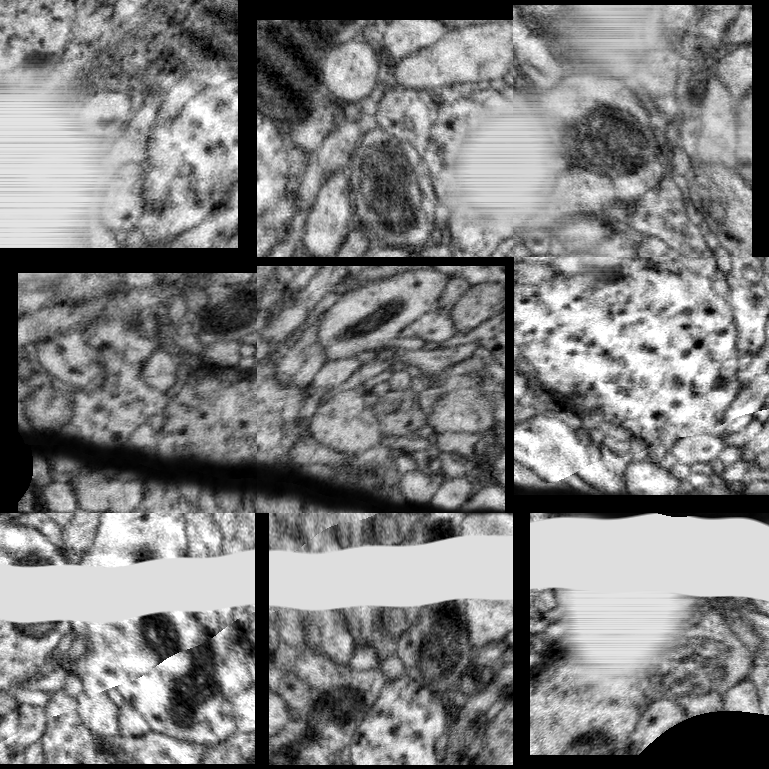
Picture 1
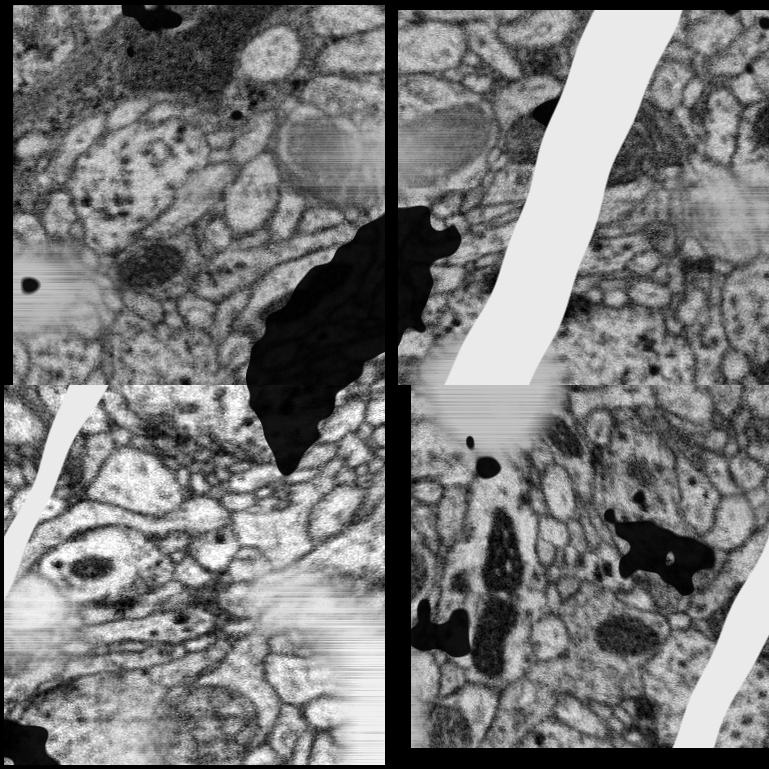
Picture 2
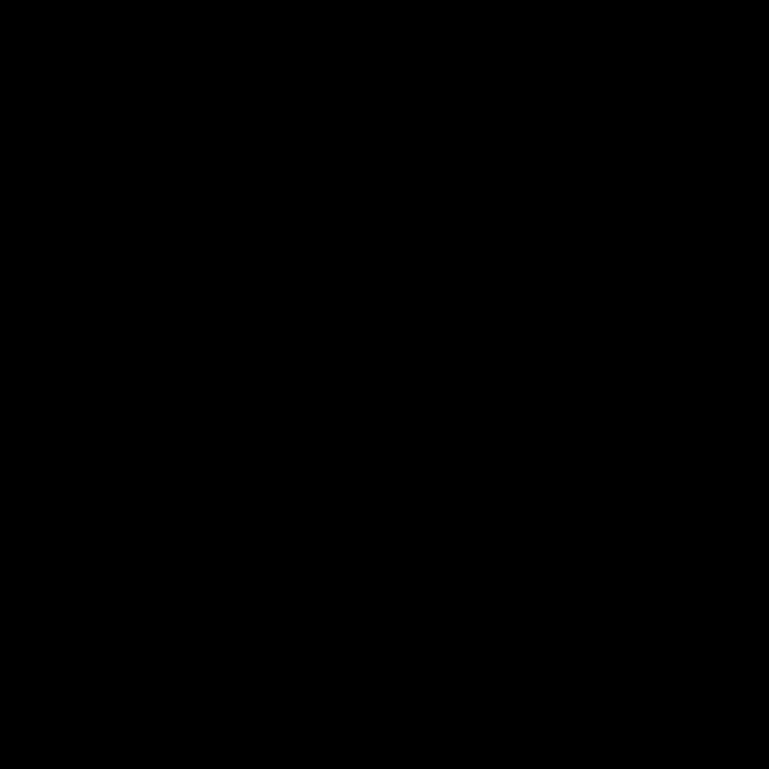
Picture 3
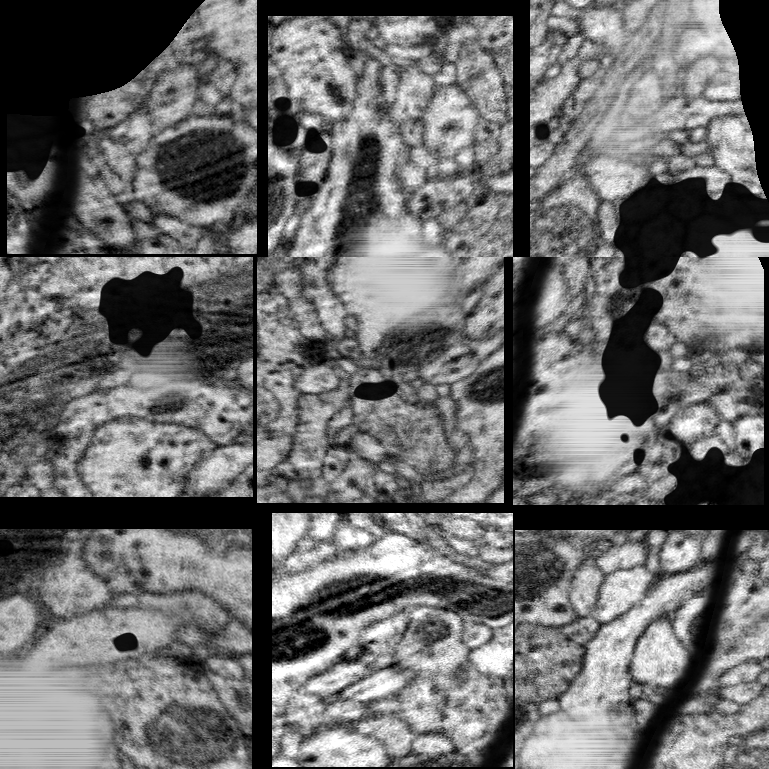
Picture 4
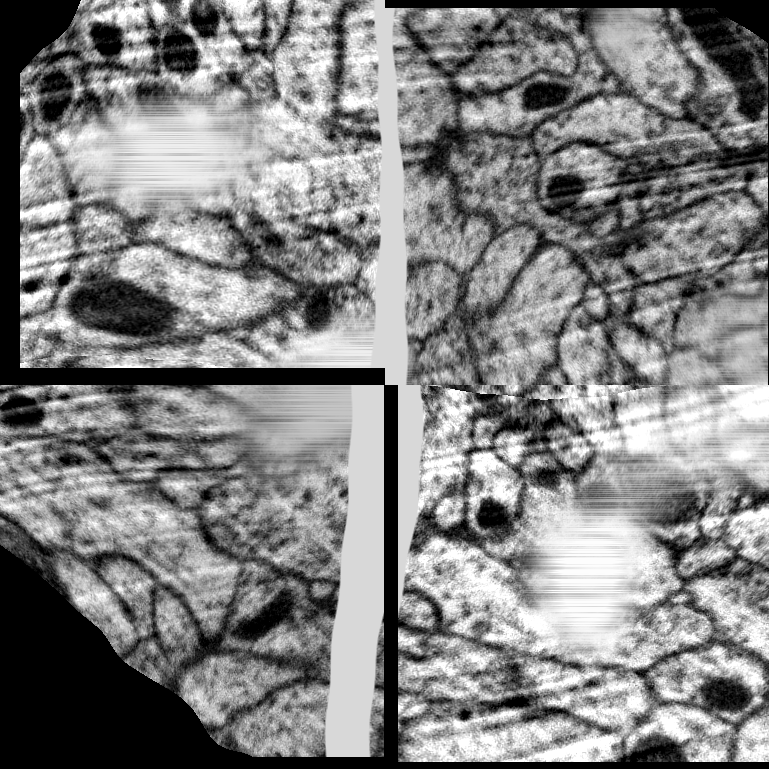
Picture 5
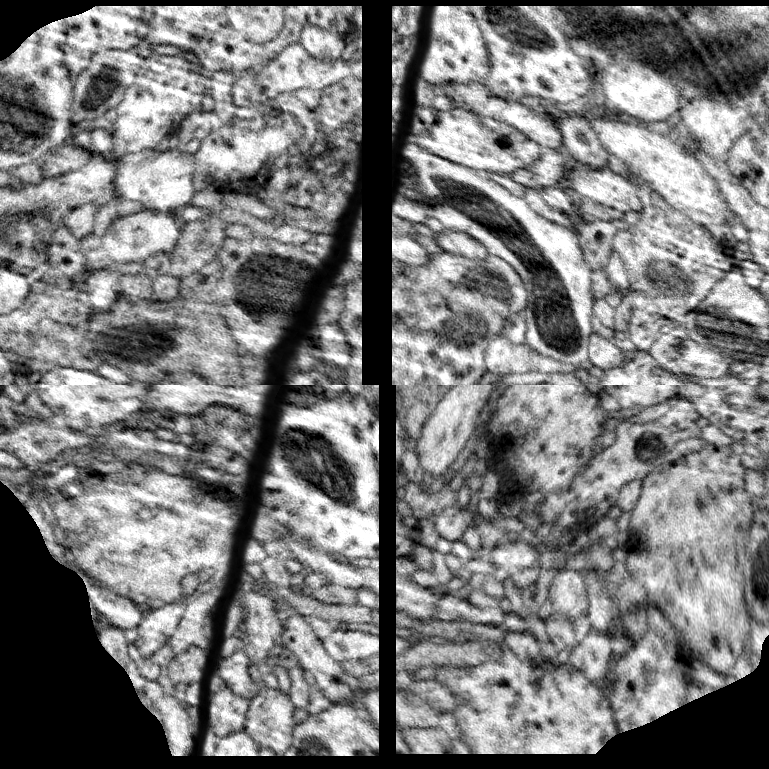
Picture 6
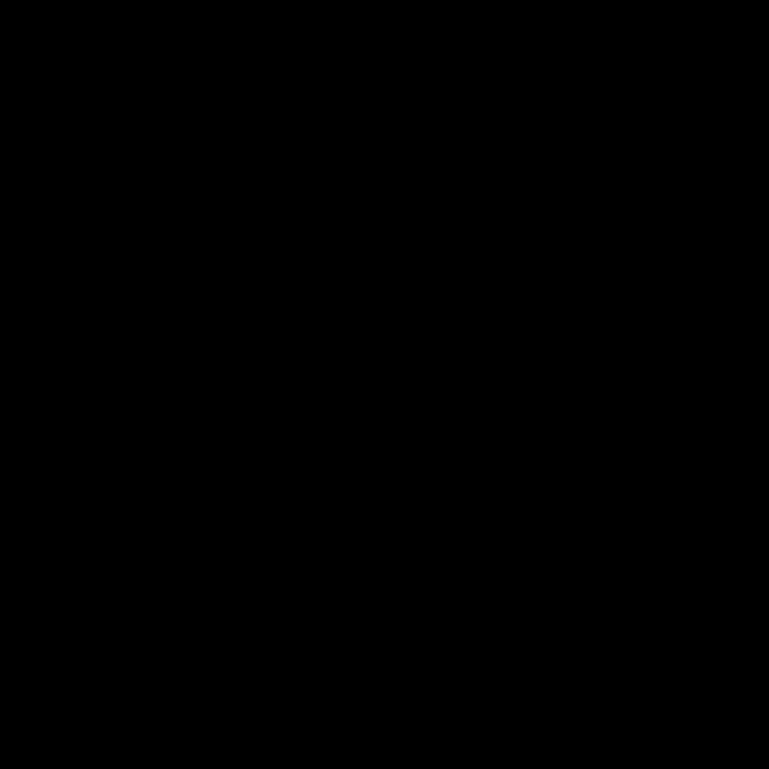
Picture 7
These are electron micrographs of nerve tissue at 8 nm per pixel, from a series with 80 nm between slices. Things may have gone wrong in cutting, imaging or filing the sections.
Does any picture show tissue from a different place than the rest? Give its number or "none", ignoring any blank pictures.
5

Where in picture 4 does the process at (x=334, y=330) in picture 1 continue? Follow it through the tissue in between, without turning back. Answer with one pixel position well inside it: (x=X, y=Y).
(x=299, y=629)

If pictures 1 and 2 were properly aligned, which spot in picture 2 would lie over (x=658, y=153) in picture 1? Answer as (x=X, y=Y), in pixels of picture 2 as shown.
(x=657, y=162)

